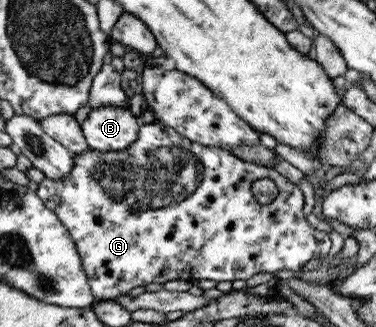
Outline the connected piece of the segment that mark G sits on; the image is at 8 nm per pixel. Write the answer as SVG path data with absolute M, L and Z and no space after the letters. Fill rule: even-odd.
M154 121L149 124L140 123L136 139L132 141L132 143L128 145L127 148L121 150L104 150L103 152L101 152L100 150L84 150L82 153L74 155L72 169L67 176L61 177L59 180L48 179L45 177L37 184L38 188L35 191L36 197L39 197L40 201L43 201L44 207L51 209L52 213L56 214L56 217L60 220L60 224L68 231L68 234L72 238L75 248L77 249L79 258L81 259L81 266L83 267L84 273L86 274L87 284L89 285L91 294L95 297L95 299L115 299L115 297L118 297L119 295L126 294L128 291L130 291L130 289L132 289L132 287L144 287L145 285L148 285L148 283L163 284L166 283L166 281L174 281L174 279L182 279L182 281L188 281L192 283L199 279L211 279L215 282L232 282L234 281L234 279L246 280L251 275L254 275L254 273L273 273L274 271L280 271L280 269L288 269L288 271L297 271L300 266L306 263L306 261L310 261L310 259L314 258L322 258L323 256L325 256L326 253L328 253L330 247L330 240L328 239L329 237L327 233L324 233L324 231L317 231L316 229L313 229L312 227L310 227L310 225L308 225L308 222L306 222L304 213L302 213L301 210L304 195L301 195L300 188L298 188L295 183L293 184L285 176L280 175L275 169L272 169L271 167L267 168L261 165L256 165L252 162L248 162L247 160L240 159L239 157L234 157L234 155L232 155L231 152L226 149L222 149L219 147L206 147L200 145L199 143L188 141L185 137L182 137L182 135L176 133L176 131L174 131L171 127L168 127L167 125L164 125L163 123L160 123L158 121ZM264 177L269 177L274 182L274 185L277 189L277 195L270 201L269 204L259 204L258 202L256 202L256 200L254 200L254 197L250 192L250 185L252 185L252 182L256 181L256 179L264 179Z

